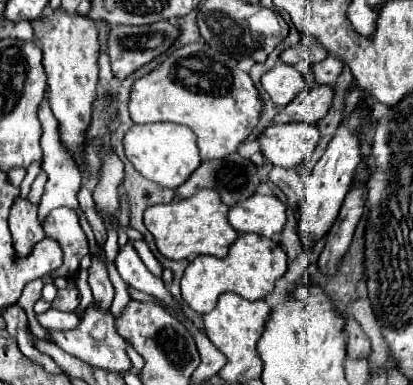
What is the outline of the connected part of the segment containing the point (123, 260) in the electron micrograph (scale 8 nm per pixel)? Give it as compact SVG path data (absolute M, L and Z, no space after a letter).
M125 244L125 248L117 254L115 266L119 266L117 270L119 270L121 278L123 278L129 286L133 286L133 288L137 288L137 290L141 290L141 292L147 292L147 294L151 294L151 296L167 302L167 306L171 306L173 310L177 310L177 312L181 314L179 304L171 298L171 294L169 294L169 290L163 286L161 278L153 276L153 274L145 268L145 264L141 262L139 254L133 250L131 244Z

